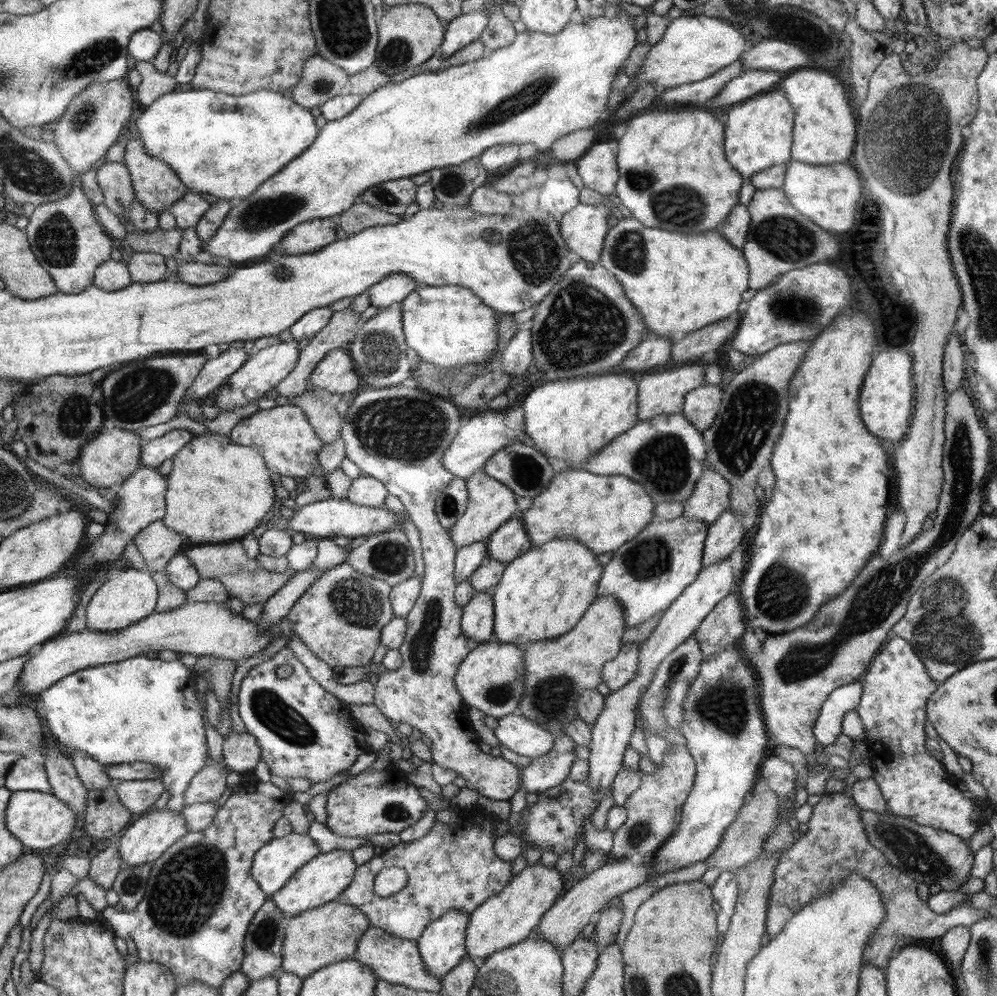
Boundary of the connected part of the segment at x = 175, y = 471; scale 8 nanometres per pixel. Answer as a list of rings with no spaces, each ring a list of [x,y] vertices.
[[[221,434],[195,435],[172,458],[173,467],[167,476],[165,517],[162,522],[188,538],[194,545],[224,543],[240,540],[272,509],[276,501],[276,488],[272,485],[272,472],[268,472],[264,458],[254,447],[238,445],[230,436]]]

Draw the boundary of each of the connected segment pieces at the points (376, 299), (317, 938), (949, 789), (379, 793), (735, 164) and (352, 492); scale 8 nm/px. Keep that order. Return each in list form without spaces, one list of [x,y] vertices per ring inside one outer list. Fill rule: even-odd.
[[[390,274],[368,290],[371,304],[380,309],[400,304],[416,286],[417,283],[408,278],[408,274]]]
[[[336,899],[288,919],[282,945],[280,971],[295,974],[304,980],[316,970],[329,964],[353,958],[358,941],[370,926],[362,911],[340,904]]]
[[[894,636],[876,654],[858,681],[862,697],[855,708],[866,728],[866,742],[872,760],[873,777],[891,813],[932,826],[969,842],[980,827],[981,799],[949,774],[942,762],[930,757],[925,747],[926,702],[940,684],[928,676],[909,642]]]
[[[388,766],[382,771],[369,767],[346,783],[336,785],[327,794],[328,816],[325,825],[338,836],[360,836],[366,839],[372,834],[400,833],[416,824],[429,807],[406,776],[395,766]]]
[[[781,89],[758,94],[756,98],[730,108],[724,142],[726,161],[744,180],[769,167],[788,163],[791,160],[794,119],[792,105]]]
[[[360,474],[352,481],[345,499],[360,506],[382,506],[388,495],[383,482],[372,476]]]

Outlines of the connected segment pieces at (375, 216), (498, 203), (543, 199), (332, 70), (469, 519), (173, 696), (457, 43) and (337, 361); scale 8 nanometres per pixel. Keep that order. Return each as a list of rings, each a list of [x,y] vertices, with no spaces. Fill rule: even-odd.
[[[359,201],[352,205],[346,212],[342,212],[336,216],[336,222],[339,227],[346,232],[347,235],[356,234],[361,230],[372,227],[380,227],[385,225],[400,223],[402,221],[400,215],[392,215],[388,212],[378,210]]]
[[[489,182],[474,190],[469,204],[474,213],[482,215],[508,216],[513,206],[511,195],[496,191]]]
[[[569,178],[548,179],[539,193],[539,208],[559,221],[580,203],[579,191]]]
[[[315,54],[304,63],[300,80],[289,96],[296,104],[310,110],[347,91],[347,87],[347,72]]]
[[[477,470],[466,480],[468,491],[468,502],[464,514],[456,521],[454,526],[449,528],[450,538],[453,545],[458,549],[460,546],[468,546],[473,542],[483,542],[499,526],[502,526],[510,516],[518,511],[516,505],[516,494],[505,484],[494,480],[483,472]]]
[[[139,655],[121,662],[89,667],[69,674],[40,692],[38,698],[46,719],[48,739],[64,748],[64,755],[72,751],[84,751],[92,759],[103,764],[148,762],[162,768],[163,787],[169,792],[165,809],[181,812],[185,807],[183,794],[197,772],[206,767],[208,747],[204,729],[204,713],[197,698],[198,675],[190,673],[178,660],[166,660]]]
[[[486,9],[461,14],[449,22],[445,29],[445,35],[438,50],[443,54],[442,58],[449,58],[457,50],[478,40],[489,21],[489,13]]]
[[[347,348],[331,350],[311,372],[310,380],[316,389],[324,388],[345,397],[358,388],[359,376],[354,370]]]

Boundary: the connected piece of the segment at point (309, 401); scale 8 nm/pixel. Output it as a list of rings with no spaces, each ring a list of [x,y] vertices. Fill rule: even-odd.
[[[308,390],[296,398],[278,395],[274,401],[276,405],[294,405],[301,408],[323,444],[330,444],[341,436],[340,415],[336,411],[336,406],[318,399],[316,390],[313,392]]]

